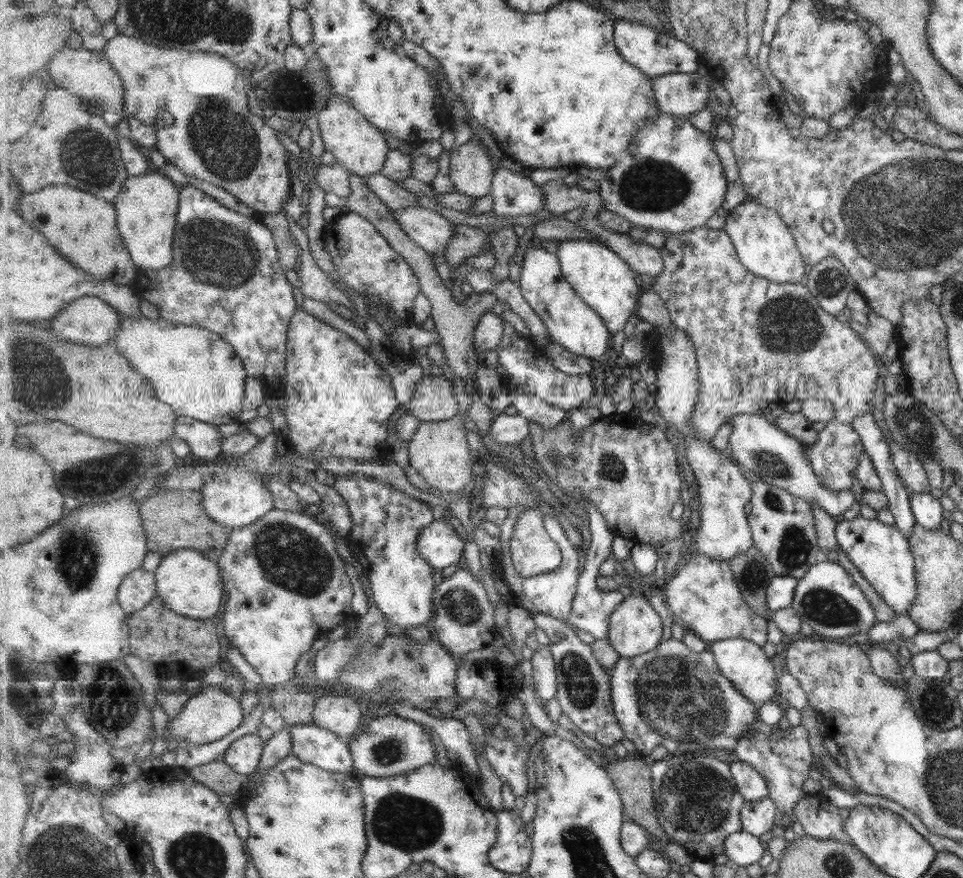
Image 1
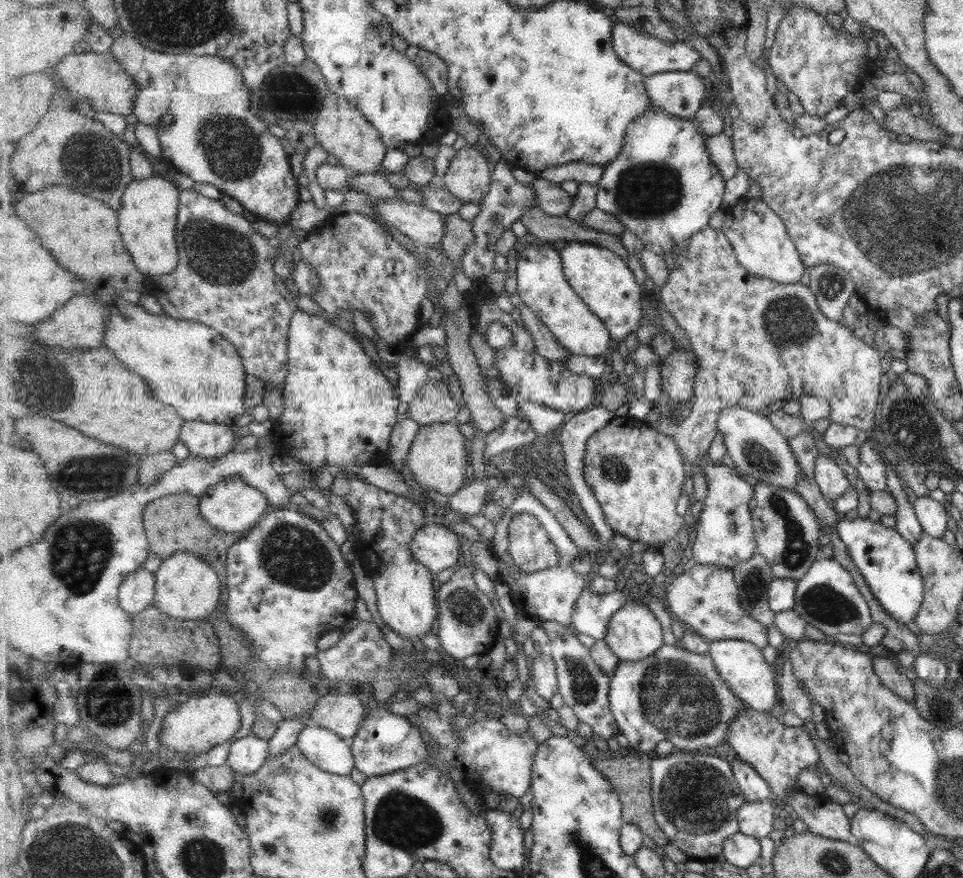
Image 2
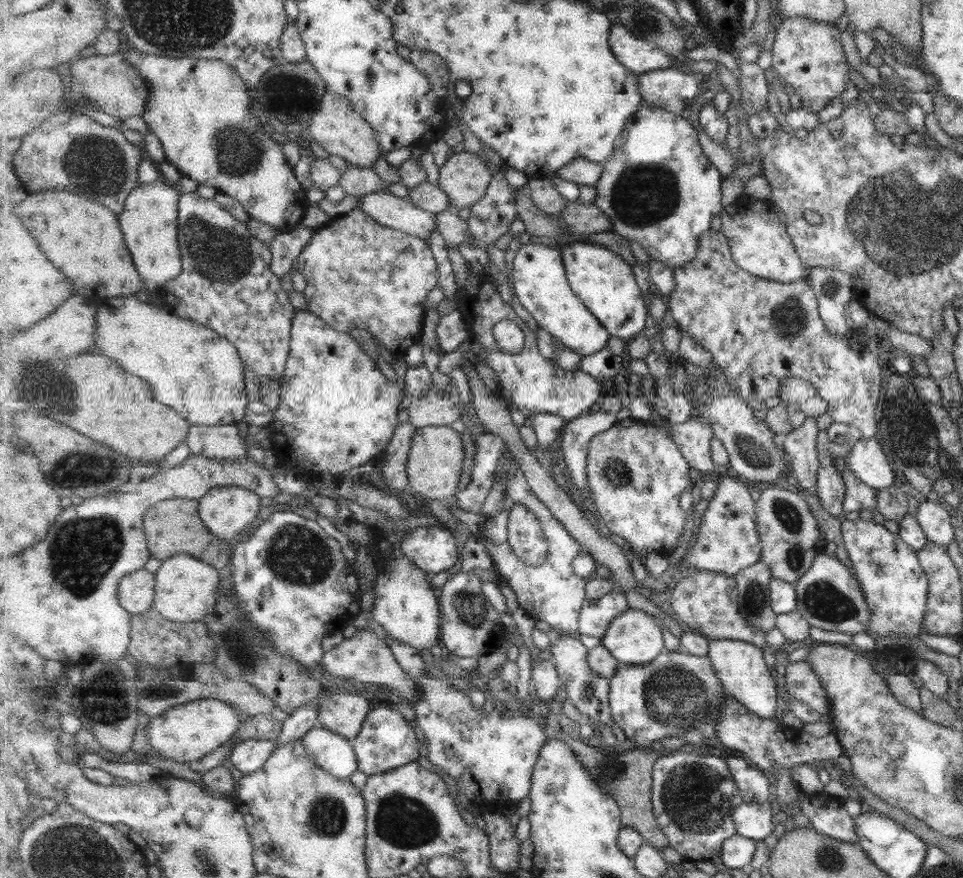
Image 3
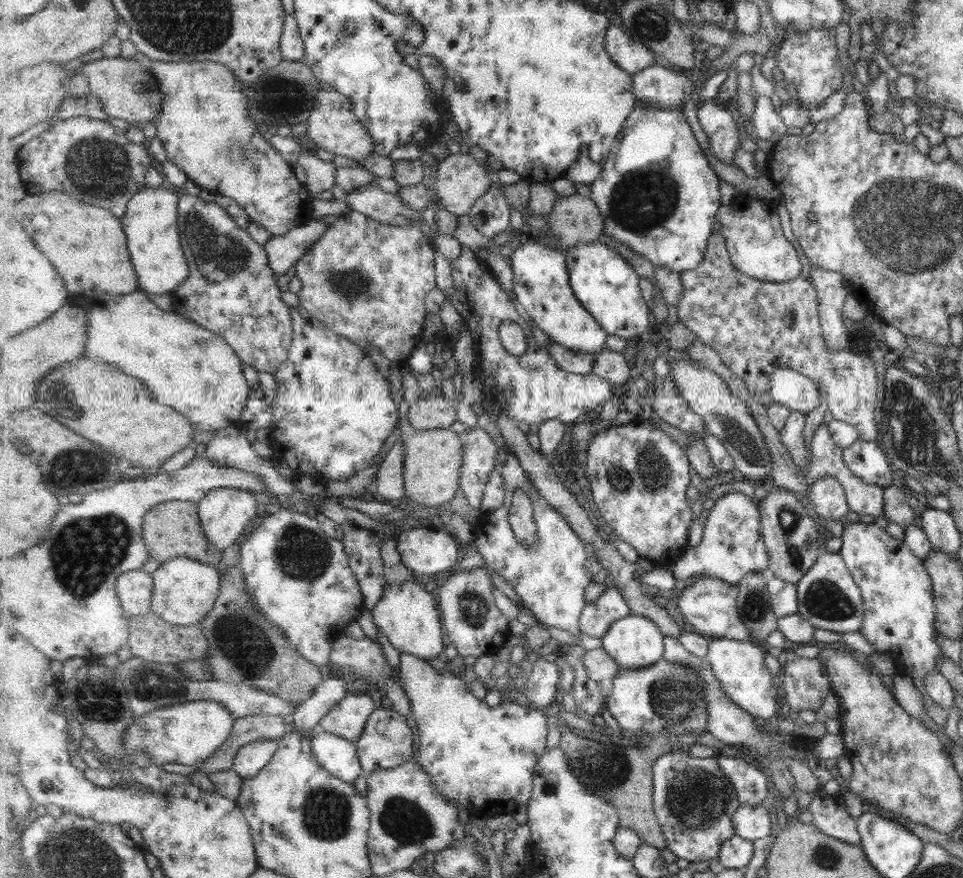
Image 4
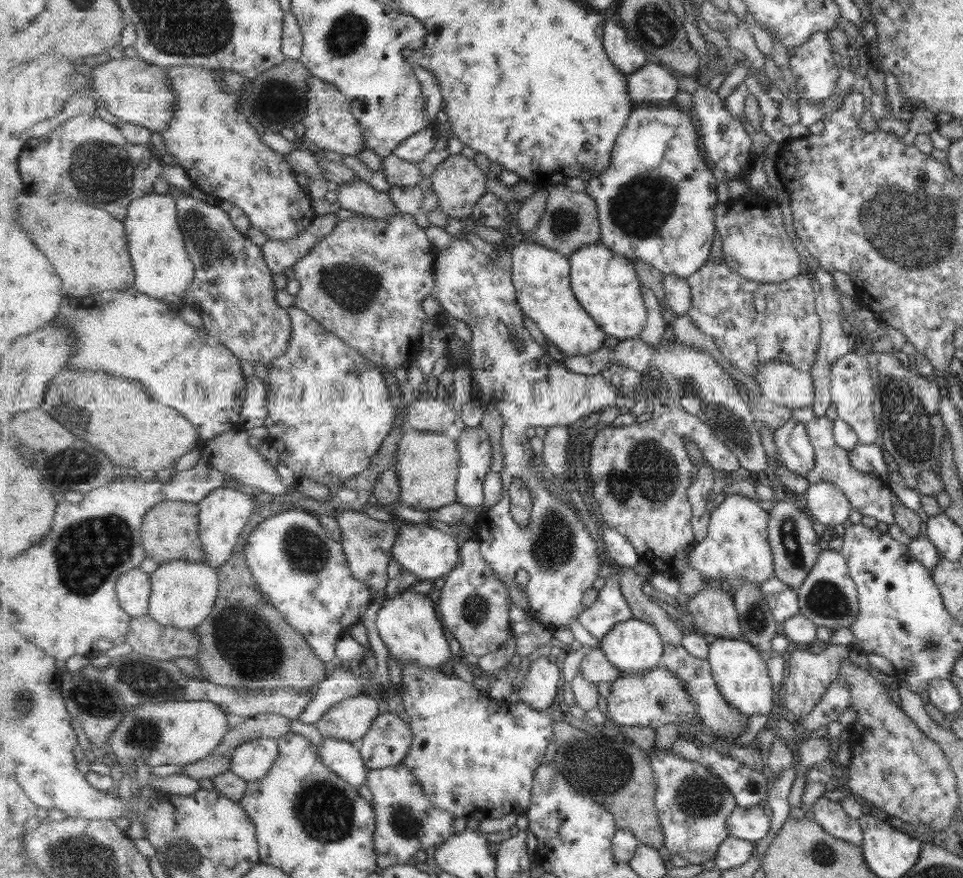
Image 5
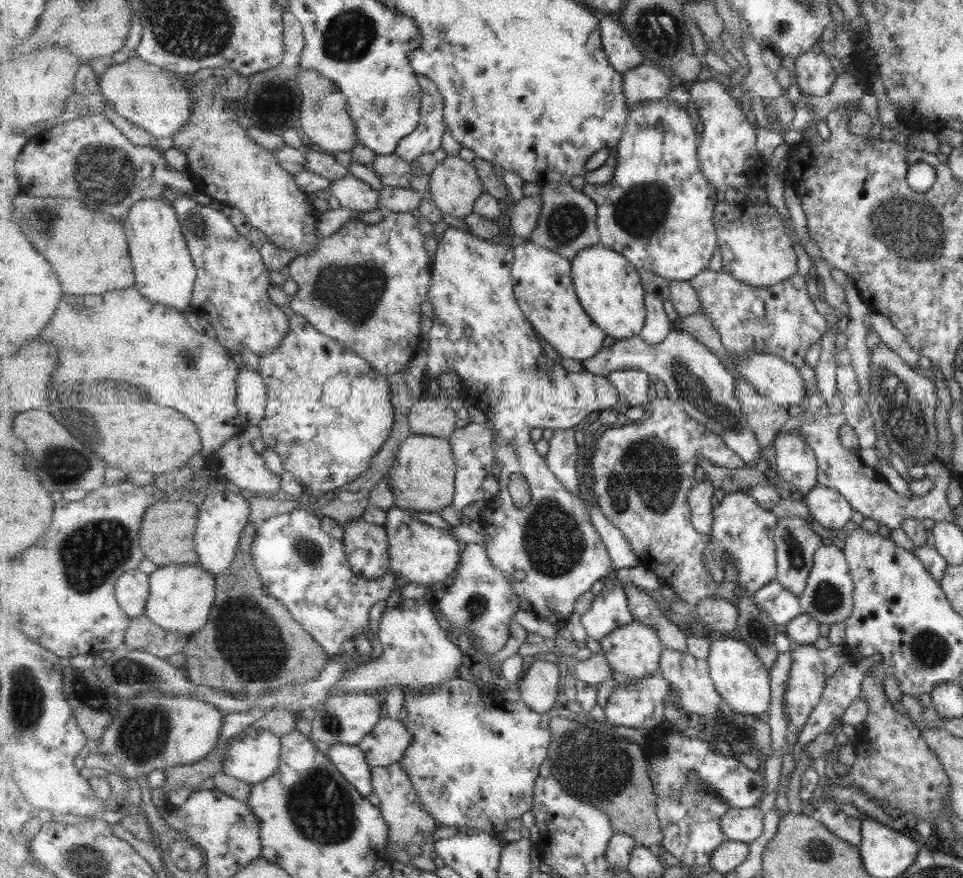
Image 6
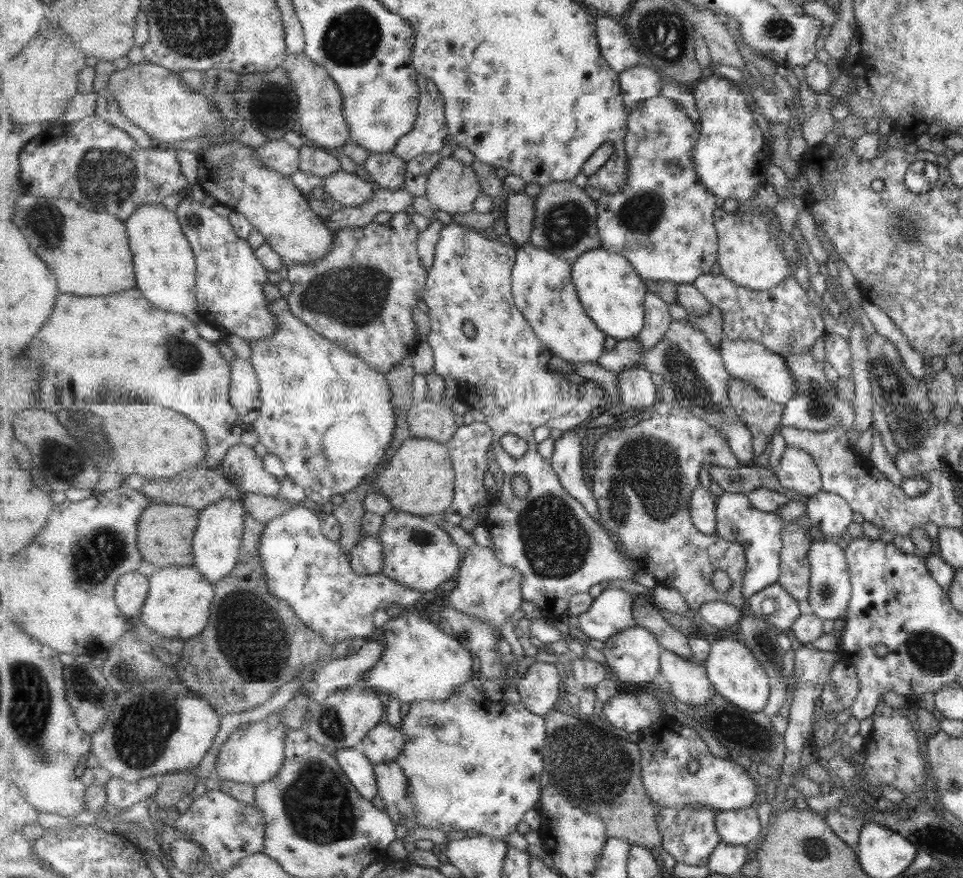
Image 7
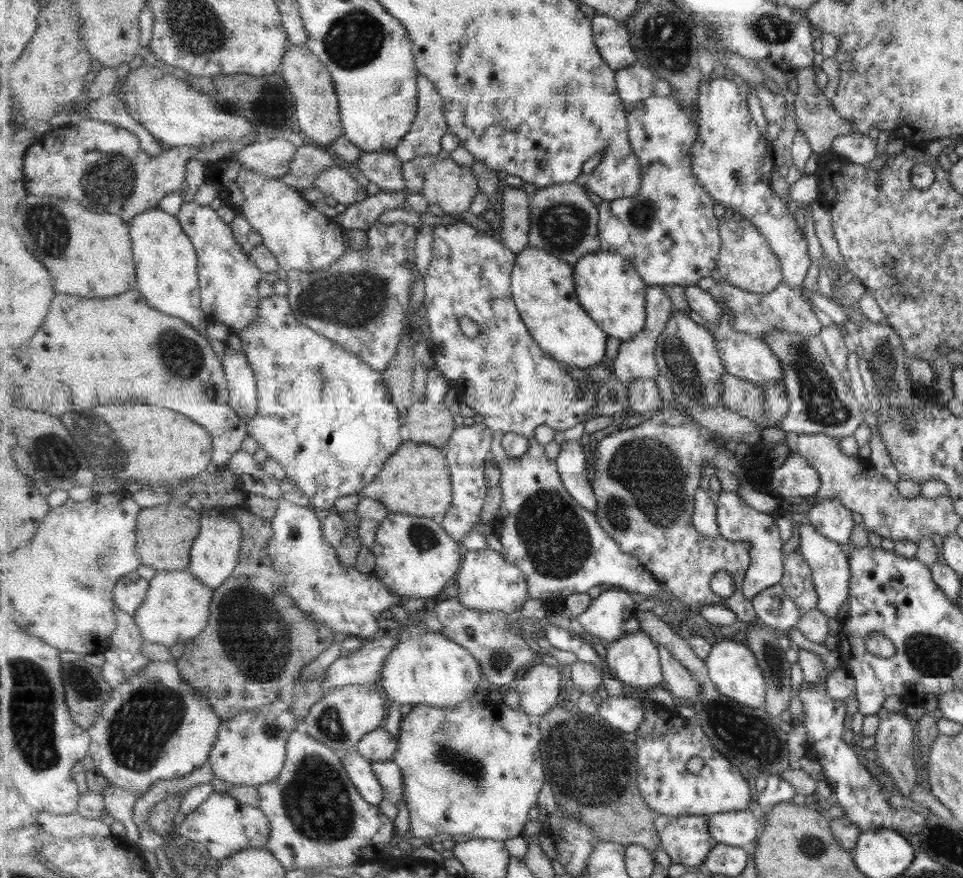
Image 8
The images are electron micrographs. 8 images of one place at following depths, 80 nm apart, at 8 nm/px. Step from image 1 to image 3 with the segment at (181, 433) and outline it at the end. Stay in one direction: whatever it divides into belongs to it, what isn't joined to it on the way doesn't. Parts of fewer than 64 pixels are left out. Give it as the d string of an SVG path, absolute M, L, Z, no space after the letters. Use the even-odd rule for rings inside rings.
M191 425L186 444L193 455L212 459L246 459L247 443L245 434L239 433L236 425Z

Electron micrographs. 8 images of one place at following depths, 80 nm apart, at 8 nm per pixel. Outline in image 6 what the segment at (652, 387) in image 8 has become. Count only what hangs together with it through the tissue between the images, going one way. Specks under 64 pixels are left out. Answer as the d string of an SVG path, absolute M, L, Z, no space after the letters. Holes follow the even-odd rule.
M618 370L607 375L620 397L620 404L637 406L649 403L651 376L643 370Z

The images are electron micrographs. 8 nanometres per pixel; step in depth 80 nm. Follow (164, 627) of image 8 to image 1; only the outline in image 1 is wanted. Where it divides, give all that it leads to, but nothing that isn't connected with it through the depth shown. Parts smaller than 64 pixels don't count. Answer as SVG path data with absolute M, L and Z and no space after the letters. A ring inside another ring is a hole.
M182 548L162 556L155 570L158 594L173 612L191 619L212 619L223 604L226 583L220 566L201 551Z

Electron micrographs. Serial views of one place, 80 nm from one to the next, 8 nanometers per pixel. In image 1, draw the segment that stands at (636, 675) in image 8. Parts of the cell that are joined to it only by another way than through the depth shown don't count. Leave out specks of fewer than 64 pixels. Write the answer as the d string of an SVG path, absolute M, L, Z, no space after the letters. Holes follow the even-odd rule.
M629 595L614 610L608 639L622 657L633 658L654 651L664 638L664 622L661 615L645 597Z

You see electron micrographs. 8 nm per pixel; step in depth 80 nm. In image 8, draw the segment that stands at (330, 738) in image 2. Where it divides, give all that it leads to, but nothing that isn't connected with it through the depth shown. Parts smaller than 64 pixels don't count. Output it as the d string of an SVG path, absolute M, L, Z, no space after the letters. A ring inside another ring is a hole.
M357 751L347 753L342 760L346 764L347 773L355 783L359 793L373 806L378 806L381 800L385 800L383 785L377 779L373 770L373 763L363 758Z

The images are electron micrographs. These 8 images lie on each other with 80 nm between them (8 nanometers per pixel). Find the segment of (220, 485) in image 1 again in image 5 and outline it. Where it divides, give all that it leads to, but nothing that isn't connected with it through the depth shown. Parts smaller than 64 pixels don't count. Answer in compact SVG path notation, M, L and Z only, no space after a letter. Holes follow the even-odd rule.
M231 486L212 490L200 503L199 538L207 553L206 563L218 569L235 555L233 548L254 513L256 501Z

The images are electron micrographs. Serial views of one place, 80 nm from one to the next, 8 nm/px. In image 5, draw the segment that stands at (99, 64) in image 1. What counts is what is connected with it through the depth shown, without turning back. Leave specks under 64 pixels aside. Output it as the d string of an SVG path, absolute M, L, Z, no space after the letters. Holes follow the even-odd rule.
M139 55L121 60L113 59L105 64L91 68L93 90L120 120L127 120L145 126L152 132L162 132L175 116L176 92L166 69L151 64Z

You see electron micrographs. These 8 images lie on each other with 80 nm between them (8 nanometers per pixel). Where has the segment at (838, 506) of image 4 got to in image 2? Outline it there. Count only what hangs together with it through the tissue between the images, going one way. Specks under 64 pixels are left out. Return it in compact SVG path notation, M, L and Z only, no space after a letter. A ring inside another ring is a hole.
M817 454L813 461L813 478L824 499L831 504L834 498L843 494L849 486L849 481L843 475L839 466L826 455Z

